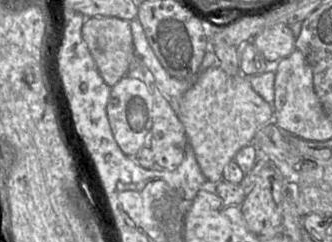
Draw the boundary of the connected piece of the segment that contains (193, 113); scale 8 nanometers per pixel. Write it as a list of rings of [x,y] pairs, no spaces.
[[[213,65],[201,72],[193,86],[183,95],[177,116],[204,177],[216,184],[223,179],[224,167],[234,159],[236,153],[252,144],[261,128],[273,123],[274,109],[253,90],[241,72],[230,76],[219,65]]]

